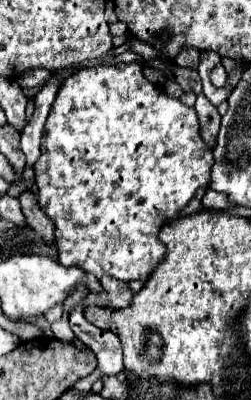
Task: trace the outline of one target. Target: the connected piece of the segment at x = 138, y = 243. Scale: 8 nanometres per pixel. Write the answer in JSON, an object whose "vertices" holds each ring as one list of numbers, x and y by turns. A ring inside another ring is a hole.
{"vertices":[[118,63,110,67,98,67,98,69,82,69,78,73,72,73,66,77,66,81,60,85,54,105,48,113,46,125,44,125,44,137,42,137,42,155,34,165,36,173,36,185,38,185,38,203,44,209,44,213,54,223,54,235,58,245,58,261,66,267,80,267,82,271,96,275,98,279,102,275,110,275,120,281,132,281,132,279,146,279,164,259,164,245,158,241,158,231,164,223,178,217,178,213,188,205,188,201,196,195,198,189,206,189,210,185,210,169,212,169,212,151,206,147,198,133,198,117,192,107,186,107,180,99,170,97,164,89,160,91,154,83,150,83,142,75,140,63]]}

